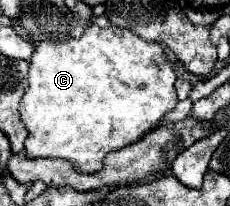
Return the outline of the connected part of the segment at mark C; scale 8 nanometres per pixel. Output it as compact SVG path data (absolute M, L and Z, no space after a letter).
M88 26L78 40L38 42L30 58L28 88L20 102L20 118L26 124L28 138L24 142L26 158L62 158L72 162L78 172L96 172L104 154L124 148L146 132L176 106L174 90L176 74L164 58L164 50L156 42L144 42L140 36L124 28Z

